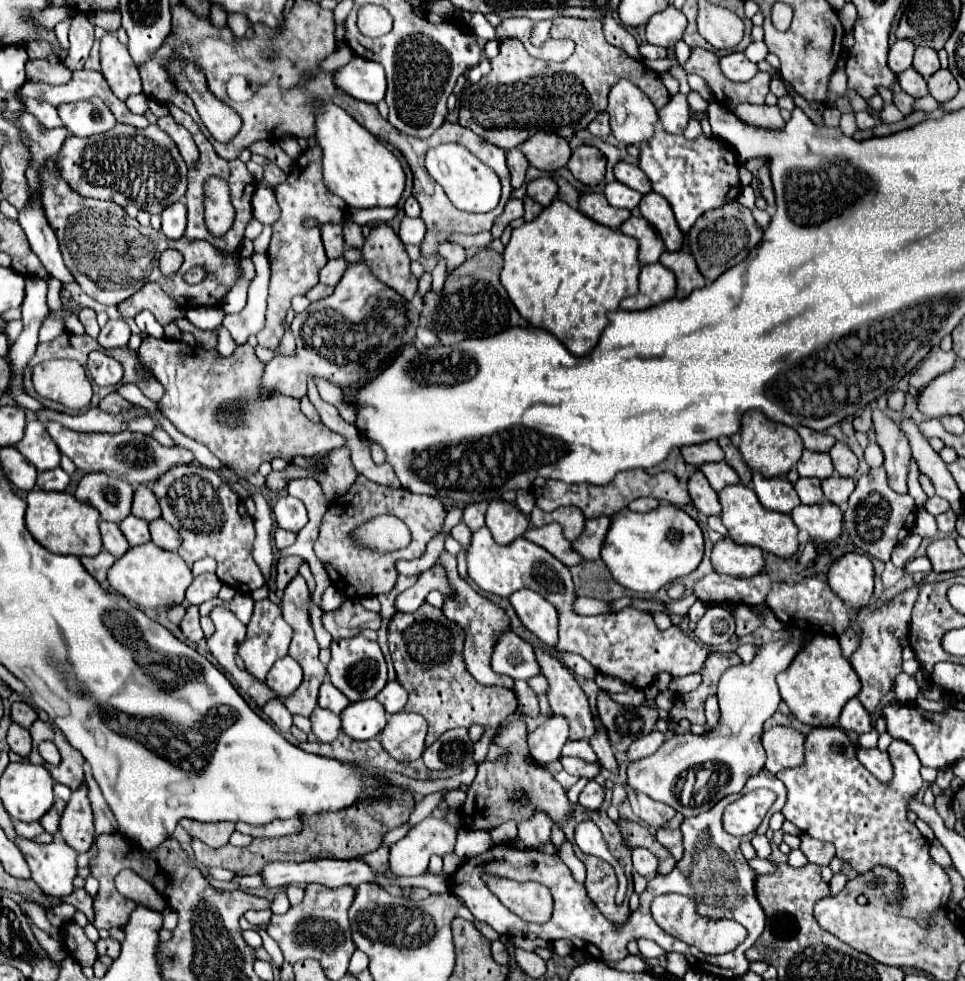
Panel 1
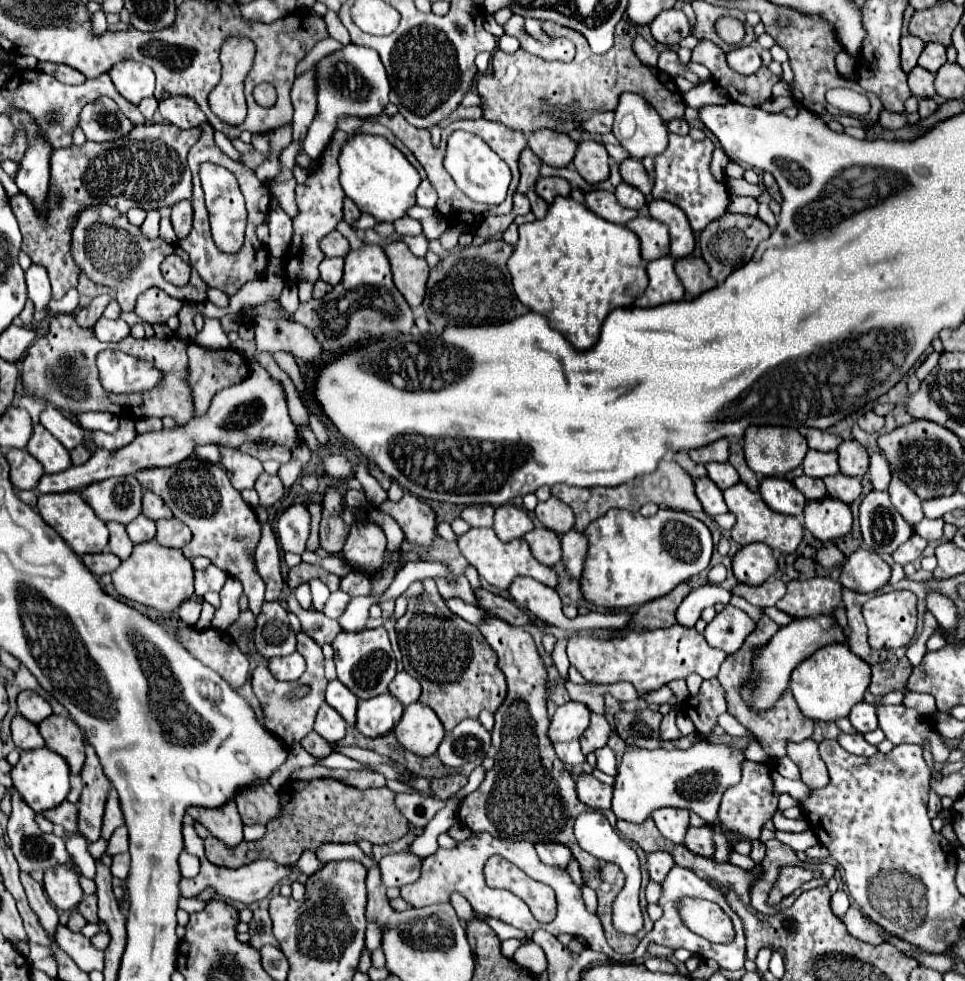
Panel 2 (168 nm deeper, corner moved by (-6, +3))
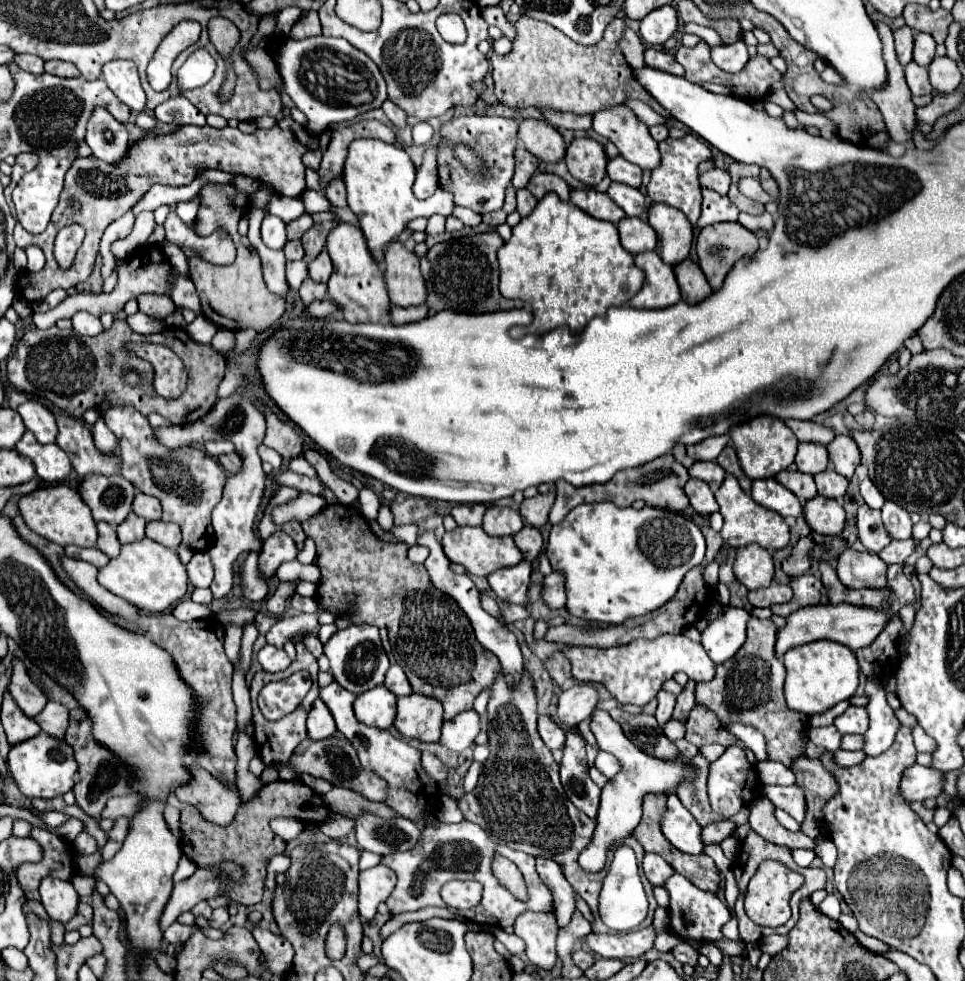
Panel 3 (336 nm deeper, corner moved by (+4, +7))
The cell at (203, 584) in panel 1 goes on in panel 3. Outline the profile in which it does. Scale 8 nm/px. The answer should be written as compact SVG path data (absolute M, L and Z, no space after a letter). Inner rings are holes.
M196 551L192 561L186 565L188 579L194 587L210 587L214 579L214 567L210 561L210 555L206 551Z

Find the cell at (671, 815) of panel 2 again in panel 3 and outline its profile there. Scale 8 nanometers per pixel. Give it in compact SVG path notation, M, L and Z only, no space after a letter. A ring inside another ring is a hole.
M668 795L666 815L662 819L662 831L666 839L682 853L700 855L704 849L702 827L690 815L690 811L680 803L676 795Z

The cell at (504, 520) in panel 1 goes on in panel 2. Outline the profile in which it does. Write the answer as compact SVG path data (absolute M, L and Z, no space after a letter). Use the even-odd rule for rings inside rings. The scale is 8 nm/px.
M500 505L494 515L494 531L500 541L512 541L524 537L534 529L530 515L516 505Z

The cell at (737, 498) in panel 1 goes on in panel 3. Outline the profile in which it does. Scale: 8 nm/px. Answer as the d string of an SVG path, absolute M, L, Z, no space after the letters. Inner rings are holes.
M732 475L726 477L724 483L718 487L716 501L718 501L720 513L724 517L724 527L722 527L720 535L726 545L730 545L734 549L738 549L742 545L750 545L750 543L758 543L764 549L782 549L788 545L790 529L788 529L786 521L774 511L766 511L764 507L758 507L754 503L754 499L740 489L738 481Z

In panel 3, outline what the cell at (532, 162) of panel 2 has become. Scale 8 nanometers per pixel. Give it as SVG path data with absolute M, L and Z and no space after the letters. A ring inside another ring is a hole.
M522 145L516 149L516 173L514 173L514 179L512 179L512 185L514 189L524 189L530 181L530 177L536 173L538 169L538 159L526 151Z

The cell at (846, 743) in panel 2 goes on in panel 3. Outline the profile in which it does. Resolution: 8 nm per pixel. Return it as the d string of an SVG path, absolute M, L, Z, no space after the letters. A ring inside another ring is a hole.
M828 725L828 727L818 727L818 729L810 729L810 735L812 743L816 747L822 747L826 751L836 751L840 749L840 739L842 735L838 735L836 727L834 725Z

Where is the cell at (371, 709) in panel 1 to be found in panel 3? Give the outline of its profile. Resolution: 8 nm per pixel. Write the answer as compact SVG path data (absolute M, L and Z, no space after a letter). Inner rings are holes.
M384 685L364 691L354 701L354 713L370 727L388 729L396 719L396 695Z

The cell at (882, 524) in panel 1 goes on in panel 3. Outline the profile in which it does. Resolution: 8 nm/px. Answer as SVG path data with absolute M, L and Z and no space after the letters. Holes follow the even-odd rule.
M862 505L858 509L858 517L856 517L856 525L858 525L858 535L862 545L870 551L870 553L880 553L892 539L886 535L886 529L882 527L882 519L880 519L880 511L874 511L866 505Z

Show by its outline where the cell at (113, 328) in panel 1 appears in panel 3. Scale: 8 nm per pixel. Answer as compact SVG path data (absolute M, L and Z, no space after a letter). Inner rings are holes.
M78 311L70 321L72 321L74 331L78 331L80 335L100 335L104 331L100 319L86 311Z

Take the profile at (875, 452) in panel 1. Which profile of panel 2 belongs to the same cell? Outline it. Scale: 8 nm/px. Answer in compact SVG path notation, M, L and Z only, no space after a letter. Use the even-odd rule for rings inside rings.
M872 453L870 455L870 467L868 467L870 479L872 479L872 487L874 489L888 489L890 483L890 465L886 461L886 457L882 453Z

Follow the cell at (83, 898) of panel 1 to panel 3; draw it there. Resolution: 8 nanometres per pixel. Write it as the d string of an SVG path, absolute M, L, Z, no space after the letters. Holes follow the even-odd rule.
M80 903L74 919L70 923L66 923L66 931L74 931L74 929L80 929L82 925L90 925L90 923L92 923L92 905Z

